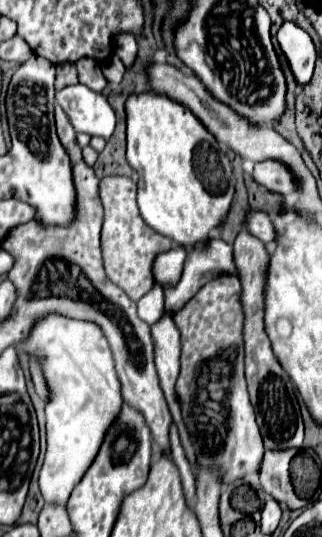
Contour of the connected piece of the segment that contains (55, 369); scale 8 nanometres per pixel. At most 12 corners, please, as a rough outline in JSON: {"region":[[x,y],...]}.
{"region":[[52,315],[22,349],[52,389],[46,503],[66,503],[122,407],[102,329]]}

